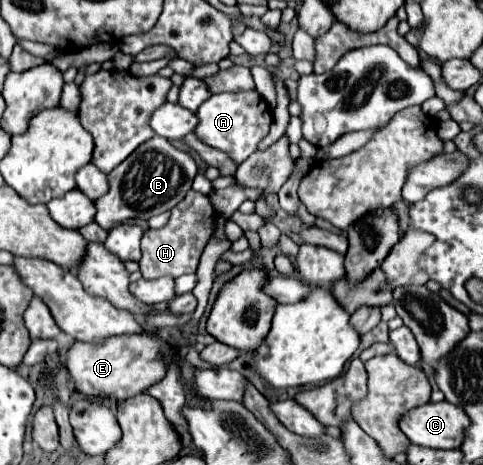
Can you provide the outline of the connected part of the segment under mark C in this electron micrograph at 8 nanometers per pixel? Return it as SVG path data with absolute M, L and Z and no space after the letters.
M447 401L425 403L401 419L401 429L409 441L431 449L459 449L467 427L465 409Z

